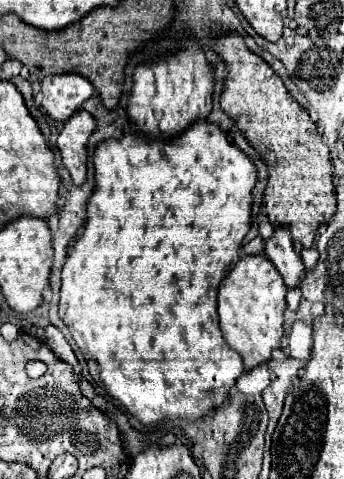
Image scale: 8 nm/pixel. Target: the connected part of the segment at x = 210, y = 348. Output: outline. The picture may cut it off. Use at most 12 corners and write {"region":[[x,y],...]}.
{"region":[[214,124],[94,152],[60,318],[142,424],[222,406],[256,166]]}

